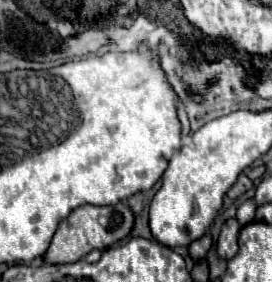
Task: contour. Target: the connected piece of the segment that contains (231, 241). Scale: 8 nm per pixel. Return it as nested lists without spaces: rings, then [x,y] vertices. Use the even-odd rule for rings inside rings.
[[[232,217],[222,225],[220,231],[220,239],[218,239],[218,255],[224,259],[232,259],[238,251],[238,233],[240,233],[242,225]]]

